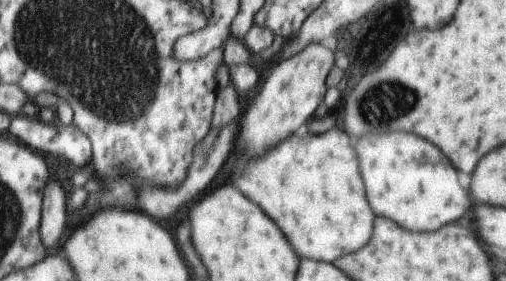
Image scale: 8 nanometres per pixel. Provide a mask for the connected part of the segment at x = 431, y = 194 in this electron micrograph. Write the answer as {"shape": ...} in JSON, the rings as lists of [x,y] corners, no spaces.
{"shape":[[[392,131],[382,135],[364,135],[364,139],[358,139],[356,147],[360,147],[360,163],[364,163],[363,183],[368,183],[368,199],[372,199],[372,207],[376,207],[376,216],[394,221],[400,227],[408,227],[408,231],[426,233],[458,221],[470,209],[472,201],[468,191],[456,183],[454,167],[432,143],[410,133]]]}

